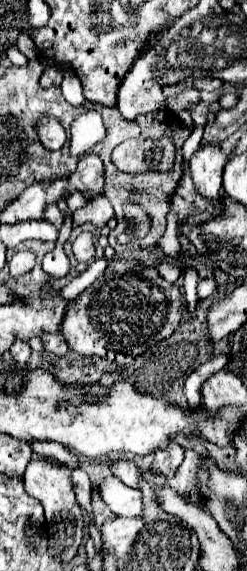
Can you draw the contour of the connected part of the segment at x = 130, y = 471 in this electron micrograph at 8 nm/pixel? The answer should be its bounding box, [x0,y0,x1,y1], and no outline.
[109,460,143,490]

